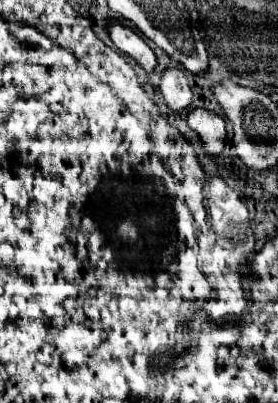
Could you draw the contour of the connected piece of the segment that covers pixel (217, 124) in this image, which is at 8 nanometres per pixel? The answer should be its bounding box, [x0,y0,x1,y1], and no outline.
[187,108,227,156]

